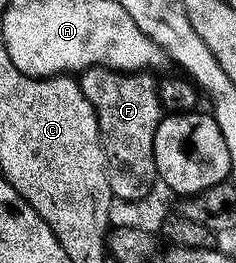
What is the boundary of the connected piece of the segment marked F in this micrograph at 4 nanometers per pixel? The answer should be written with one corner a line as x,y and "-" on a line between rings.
101,65
88,67
78,75
82,93
96,114
110,189
118,198
145,197
158,178
154,161
154,133
162,118
162,108
157,76
148,74
152,73
114,71

